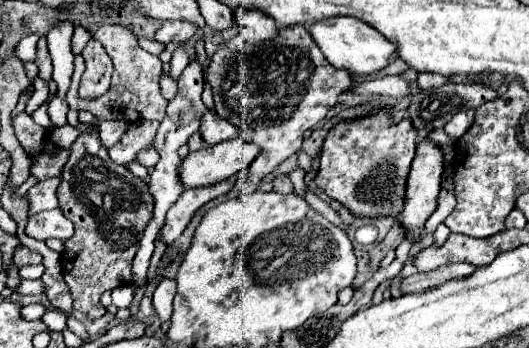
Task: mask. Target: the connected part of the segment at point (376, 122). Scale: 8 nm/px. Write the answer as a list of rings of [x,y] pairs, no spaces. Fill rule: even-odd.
[[[376,110],[372,116],[340,122],[334,130],[330,130],[324,142],[314,182],[356,216],[398,216],[404,206],[406,178],[414,158],[418,132],[408,118],[392,126],[390,116],[390,110]]]

